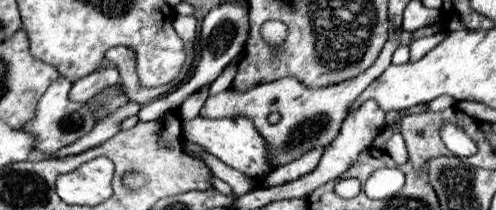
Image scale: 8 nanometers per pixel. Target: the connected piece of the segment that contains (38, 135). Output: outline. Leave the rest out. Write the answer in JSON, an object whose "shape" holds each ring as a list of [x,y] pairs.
{"shape":[[[58,76],[50,88],[46,90],[46,94],[40,98],[38,106],[36,106],[36,112],[34,112],[34,118],[28,120],[24,126],[22,126],[22,132],[30,134],[34,138],[34,148],[46,156],[50,154],[56,154],[62,146],[68,146],[72,144],[74,140],[78,140],[80,136],[84,136],[86,132],[90,132],[96,124],[92,112],[88,110],[86,104],[78,104],[78,102],[70,102],[68,100],[68,90],[70,90],[72,82],[64,76]]]}

